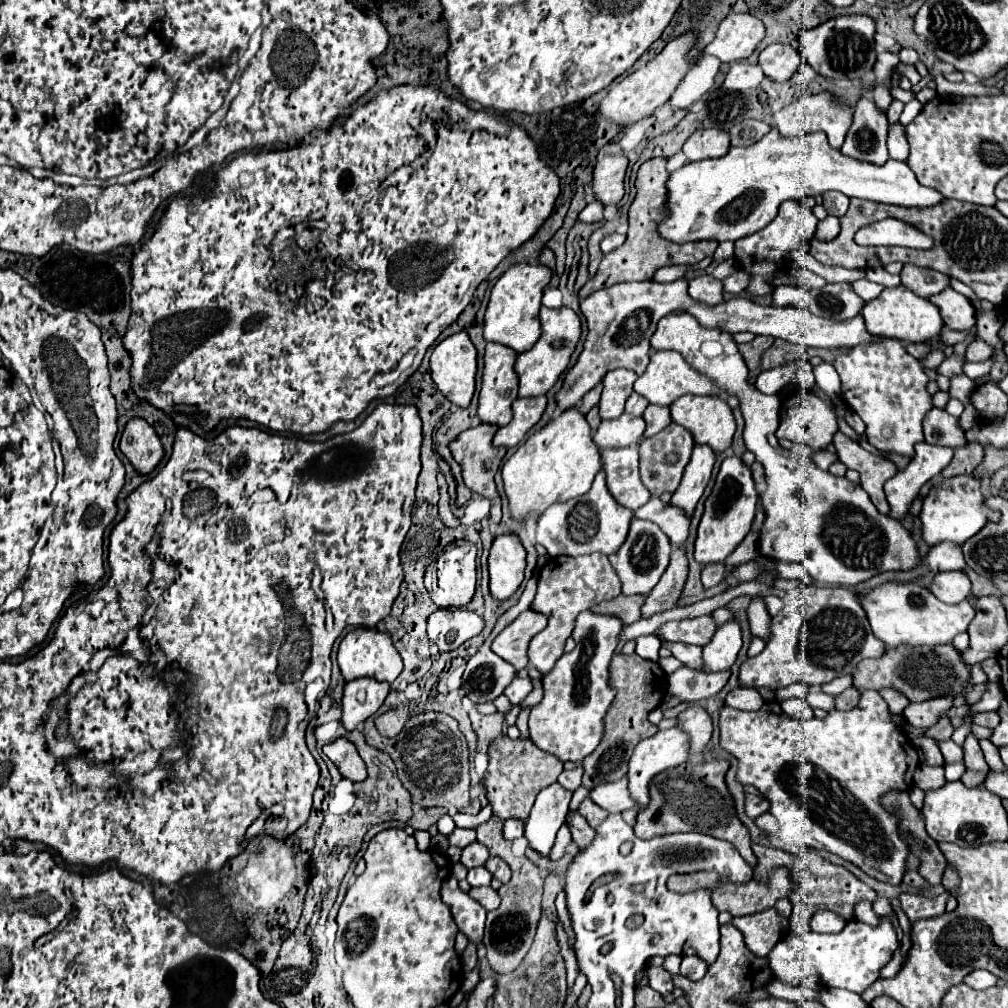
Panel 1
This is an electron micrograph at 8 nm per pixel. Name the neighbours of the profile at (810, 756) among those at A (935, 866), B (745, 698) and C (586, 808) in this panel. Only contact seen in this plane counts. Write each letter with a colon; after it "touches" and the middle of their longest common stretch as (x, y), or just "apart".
A: touches (895, 816)
B: touches (741, 709)
C: apart

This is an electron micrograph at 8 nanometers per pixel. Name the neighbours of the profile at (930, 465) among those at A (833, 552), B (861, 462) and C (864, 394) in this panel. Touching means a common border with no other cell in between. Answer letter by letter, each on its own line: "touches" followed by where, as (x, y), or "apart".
A: touches (894, 517)
B: touches (885, 493)
C: touches (914, 448)

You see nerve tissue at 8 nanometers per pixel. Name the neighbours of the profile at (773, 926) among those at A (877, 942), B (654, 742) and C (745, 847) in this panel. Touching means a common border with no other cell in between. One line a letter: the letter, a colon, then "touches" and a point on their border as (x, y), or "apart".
A: touches (775, 944)
B: apart
C: apart

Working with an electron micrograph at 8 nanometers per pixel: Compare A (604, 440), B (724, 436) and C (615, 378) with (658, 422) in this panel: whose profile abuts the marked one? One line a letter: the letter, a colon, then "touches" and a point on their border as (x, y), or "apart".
A: touches (645, 426)
B: touches (670, 415)
C: apart

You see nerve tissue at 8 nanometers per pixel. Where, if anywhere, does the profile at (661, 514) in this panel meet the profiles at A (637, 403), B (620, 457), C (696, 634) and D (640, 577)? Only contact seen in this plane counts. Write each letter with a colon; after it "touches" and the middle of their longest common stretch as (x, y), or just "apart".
A: apart
B: touches (643, 504)
C: apart
D: touches (657, 525)

